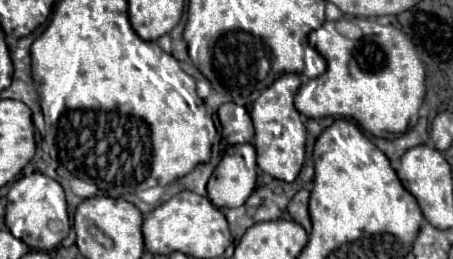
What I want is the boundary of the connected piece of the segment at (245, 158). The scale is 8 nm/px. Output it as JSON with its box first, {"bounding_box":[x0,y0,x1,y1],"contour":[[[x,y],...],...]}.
{"bounding_box":[207,143,257,207],"contour":[[[248,143],[230,146],[207,183],[207,197],[217,207],[241,207],[257,180],[255,148]]]}

